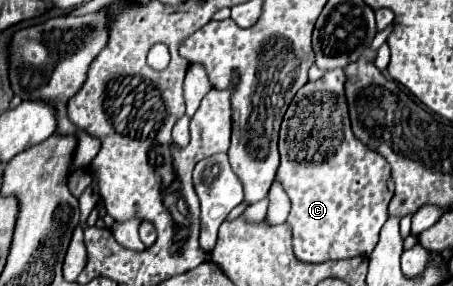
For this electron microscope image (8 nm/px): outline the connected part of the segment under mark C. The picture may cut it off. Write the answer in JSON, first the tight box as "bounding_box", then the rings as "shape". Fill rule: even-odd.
{"bounding_box":[276,69,394,263],"shape":[[[334,69],[318,81],[308,81],[288,105],[280,129],[280,167],[276,179],[284,185],[290,197],[292,209],[288,223],[294,231],[294,255],[304,263],[324,263],[354,255],[368,257],[378,243],[380,229],[388,219],[388,203],[394,195],[390,165],[380,153],[362,145],[350,129],[344,83],[344,69]]]}

